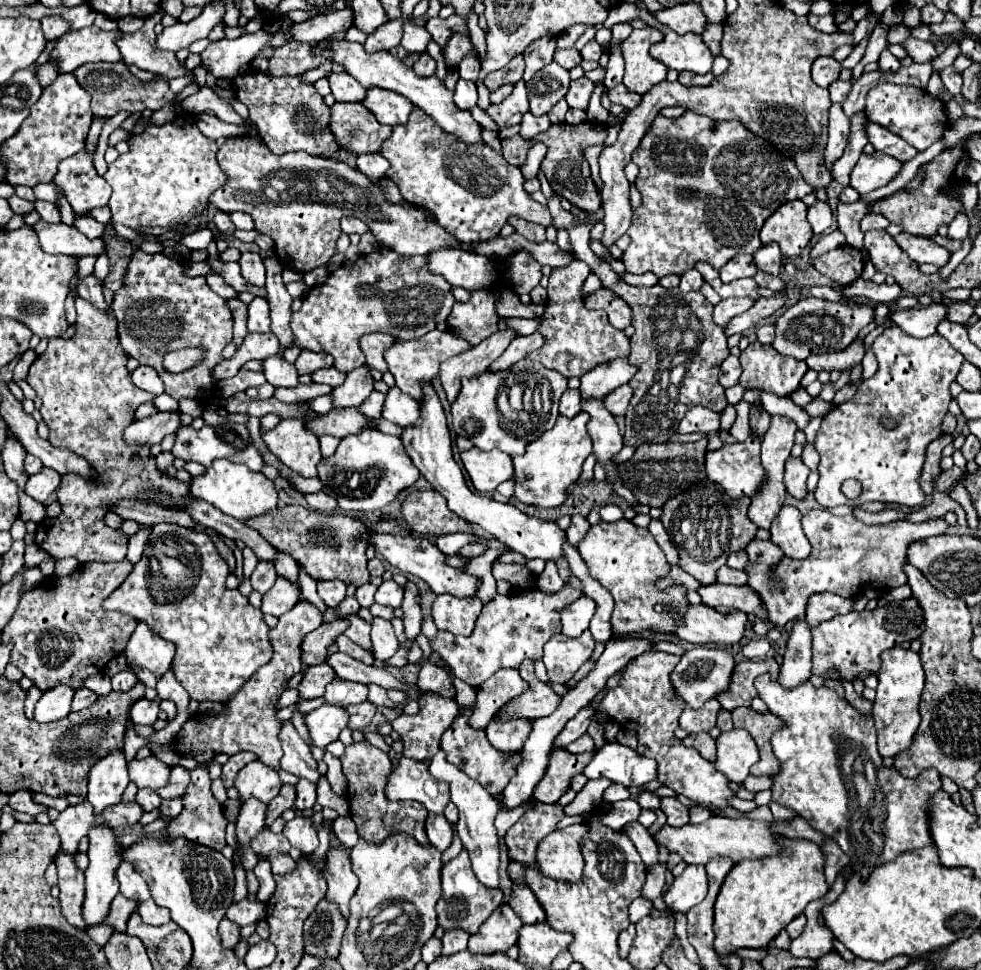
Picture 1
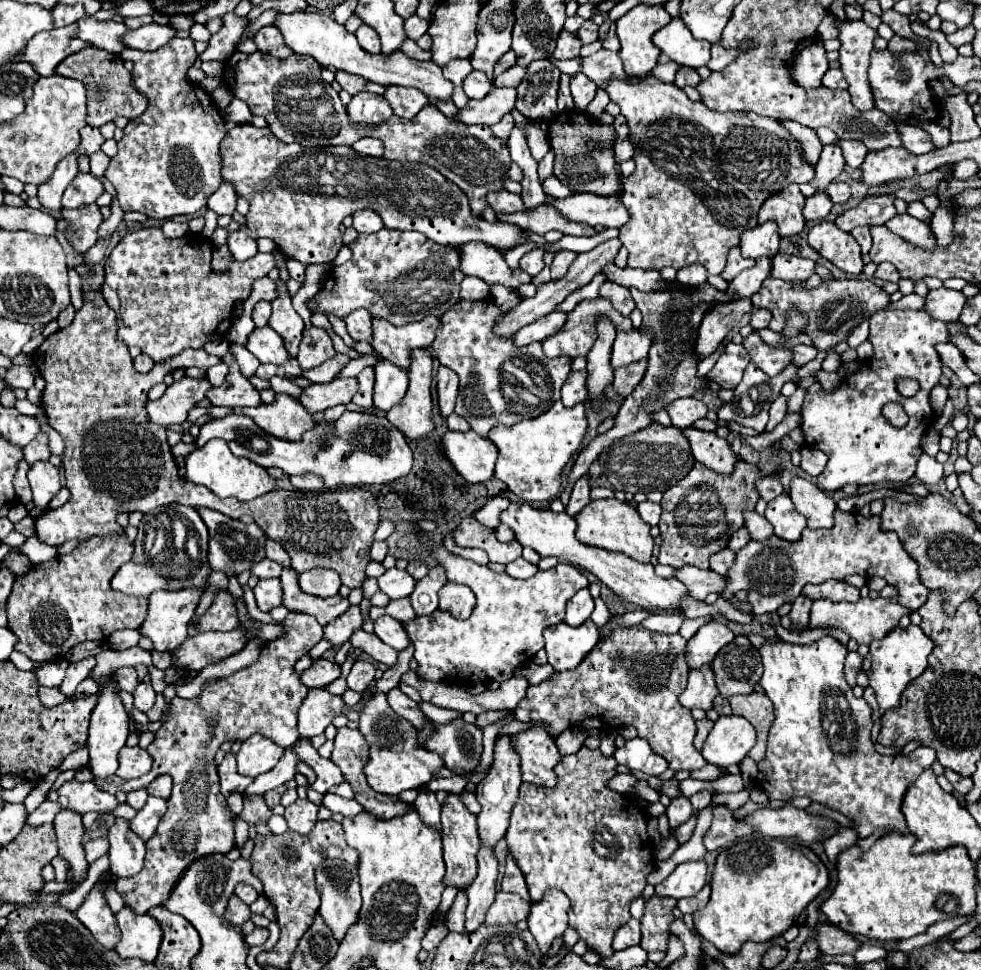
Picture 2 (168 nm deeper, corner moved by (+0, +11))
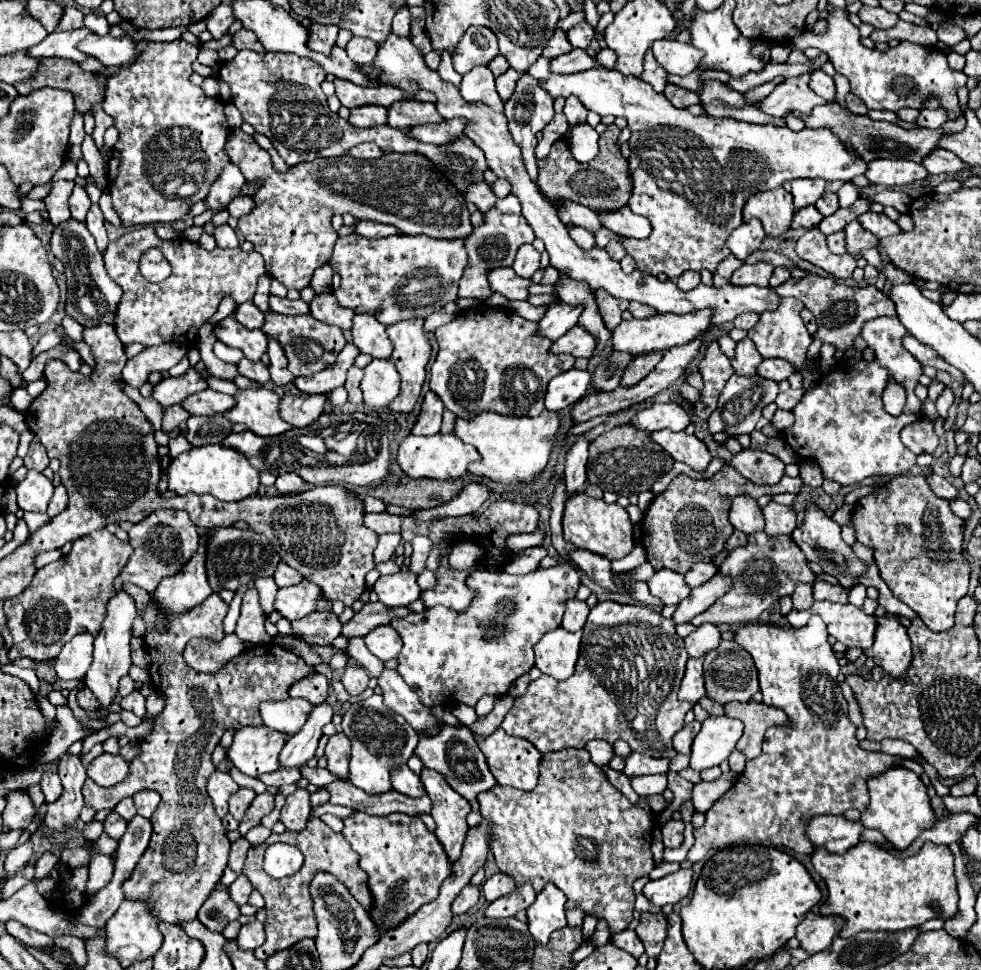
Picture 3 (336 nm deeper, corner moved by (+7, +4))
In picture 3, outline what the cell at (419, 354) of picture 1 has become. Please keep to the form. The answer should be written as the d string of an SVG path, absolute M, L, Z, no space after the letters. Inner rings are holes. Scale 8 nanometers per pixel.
M354 314L352 338L362 354L370 354L374 358L390 358L392 354L386 326L380 324L372 314Z

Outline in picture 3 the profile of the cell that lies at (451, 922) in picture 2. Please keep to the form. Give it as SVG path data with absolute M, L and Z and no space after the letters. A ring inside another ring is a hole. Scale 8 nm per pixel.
M468 884L468 886L458 894L458 898L454 900L454 904L452 904L452 912L454 912L456 916L468 912L468 910L478 902L478 898L480 898L480 890L478 890L478 886Z

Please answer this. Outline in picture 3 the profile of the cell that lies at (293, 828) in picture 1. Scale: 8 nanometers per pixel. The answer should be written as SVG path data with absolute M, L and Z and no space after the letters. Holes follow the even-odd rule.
M298 788L294 794L290 794L286 798L286 804L282 808L280 820L282 820L282 824L288 830L300 832L308 824L310 810L312 810L312 806L310 806L310 792L304 790L304 788Z

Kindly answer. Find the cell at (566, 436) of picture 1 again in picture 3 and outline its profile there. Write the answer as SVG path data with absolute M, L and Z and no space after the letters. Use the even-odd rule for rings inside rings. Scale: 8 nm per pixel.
M484 410L484 414L476 414L468 420L456 418L454 434L480 452L480 462L468 466L472 474L488 476L508 486L518 486L520 482L532 482L532 478L544 470L554 446L554 434L558 432L558 426L558 414L548 410L534 418L504 416L492 410Z

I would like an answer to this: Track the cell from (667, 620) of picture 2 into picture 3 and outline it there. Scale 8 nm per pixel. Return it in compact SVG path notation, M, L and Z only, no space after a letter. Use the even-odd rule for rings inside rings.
M716 574L714 578L710 578L708 582L704 582L704 586L696 586L690 596L686 600L682 600L674 612L674 622L682 624L688 622L690 618L694 618L696 614L704 612L706 608L710 608L720 596L724 596L728 590L732 588L732 580L728 576L720 576Z

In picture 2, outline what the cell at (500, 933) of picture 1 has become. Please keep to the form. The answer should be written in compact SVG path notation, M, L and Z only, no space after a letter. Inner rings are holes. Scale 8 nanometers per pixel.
M499 891L495 895L493 905L487 911L487 917L485 917L483 925L487 925L487 927L497 927L497 925L509 927L509 925L517 925L519 921L527 919L529 907L531 905L527 901L523 901L519 895L511 895L511 893Z

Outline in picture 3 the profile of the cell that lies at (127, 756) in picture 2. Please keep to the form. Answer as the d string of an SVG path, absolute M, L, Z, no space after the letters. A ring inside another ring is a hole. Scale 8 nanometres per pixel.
M100 754L98 758L92 760L92 764L88 764L86 768L88 778L92 778L98 786L114 786L118 782L122 782L128 774L128 762L124 762L118 754Z

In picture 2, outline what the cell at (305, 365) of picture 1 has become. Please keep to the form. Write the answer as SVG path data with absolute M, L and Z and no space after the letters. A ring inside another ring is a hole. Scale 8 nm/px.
M311 327L303 331L303 341L299 345L299 355L297 355L297 361L303 371L317 367L319 363L331 359L333 355L335 355L335 349L325 329Z

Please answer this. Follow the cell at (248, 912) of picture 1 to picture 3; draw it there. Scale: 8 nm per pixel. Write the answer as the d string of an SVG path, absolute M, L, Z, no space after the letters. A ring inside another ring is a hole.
M240 874L240 876L236 878L236 882L228 888L232 900L234 900L238 906L242 906L242 904L248 902L248 896L250 896L252 890L254 890L254 888L252 888L252 884L248 882L248 878L246 878L244 874Z

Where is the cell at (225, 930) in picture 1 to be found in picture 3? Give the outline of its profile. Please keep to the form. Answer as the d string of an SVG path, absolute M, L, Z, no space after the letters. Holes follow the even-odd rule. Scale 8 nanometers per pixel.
M218 888L214 894L204 902L204 906L198 912L198 920L212 932L222 932L228 922L236 920L240 916L240 908L236 902L232 902L228 890Z

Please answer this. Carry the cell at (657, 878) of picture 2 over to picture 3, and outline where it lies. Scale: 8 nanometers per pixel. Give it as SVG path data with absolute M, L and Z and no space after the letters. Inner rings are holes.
M638 894L638 896L636 896L636 910L638 910L640 914L644 914L645 912L663 914L660 907L654 906L652 902L648 902L648 898L646 898L644 894Z

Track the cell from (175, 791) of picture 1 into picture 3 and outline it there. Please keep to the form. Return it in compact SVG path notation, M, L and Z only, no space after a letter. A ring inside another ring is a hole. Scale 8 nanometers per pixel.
M144 790L144 792L138 792L138 794L134 796L134 802L136 802L138 814L144 816L144 818L150 818L150 816L154 814L154 810L158 808L160 796L158 796L154 790Z

